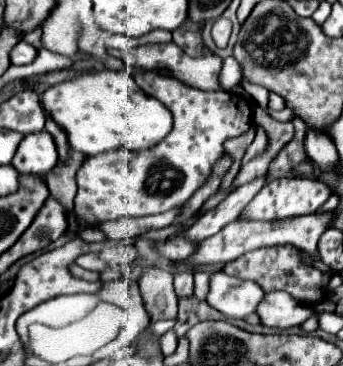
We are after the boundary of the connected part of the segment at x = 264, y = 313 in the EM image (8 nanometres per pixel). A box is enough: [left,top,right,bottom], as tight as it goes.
[257,292,313,328]

